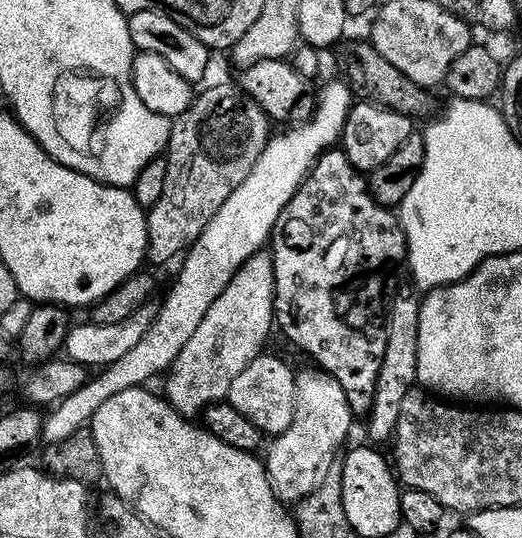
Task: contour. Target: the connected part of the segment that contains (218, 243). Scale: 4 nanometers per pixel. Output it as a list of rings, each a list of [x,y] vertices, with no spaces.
[[[338,82],[318,88],[315,114],[308,122],[288,126],[280,130],[283,131],[280,135],[278,132],[268,139],[261,157],[257,157],[257,165],[249,169],[249,177],[245,177],[245,181],[241,181],[241,185],[229,193],[225,205],[213,213],[209,225],[205,225],[205,229],[187,248],[181,259],[183,268],[179,271],[179,280],[168,289],[163,304],[159,311],[157,307],[154,312],[149,329],[141,341],[137,341],[137,345],[133,345],[125,357],[96,370],[87,383],[77,389],[77,393],[69,393],[69,397],[46,412],[41,435],[47,443],[65,441],[73,433],[84,430],[97,409],[109,401],[109,397],[130,387],[146,384],[146,379],[159,374],[162,376],[168,370],[236,269],[251,255],[264,250],[277,217],[281,217],[281,209],[289,205],[289,197],[297,193],[301,181],[322,151],[334,148],[340,142],[345,117],[351,112],[353,96],[346,82]]]

